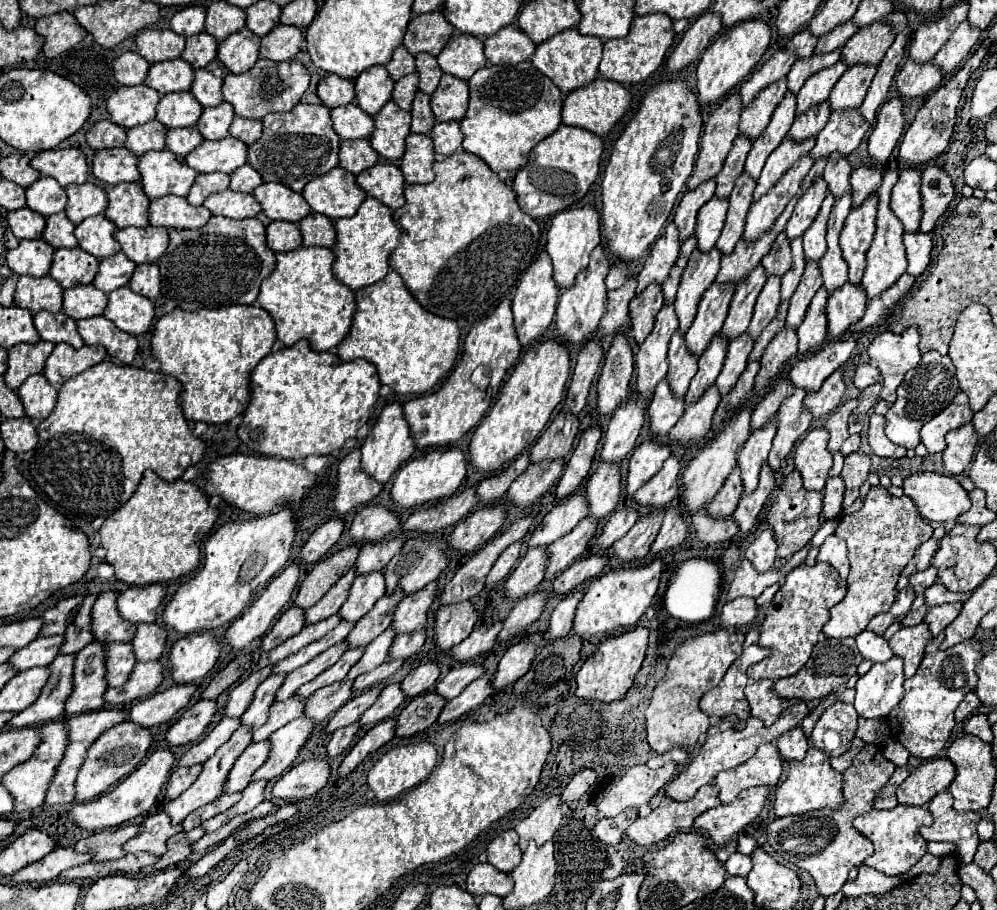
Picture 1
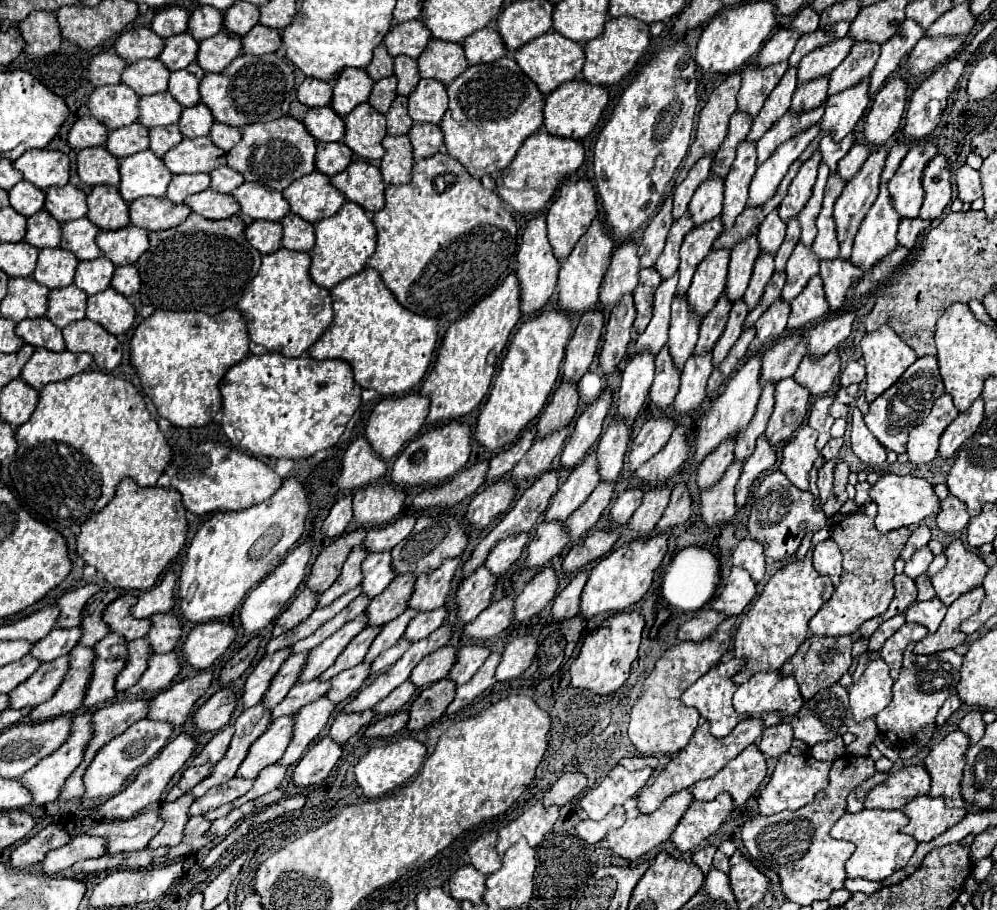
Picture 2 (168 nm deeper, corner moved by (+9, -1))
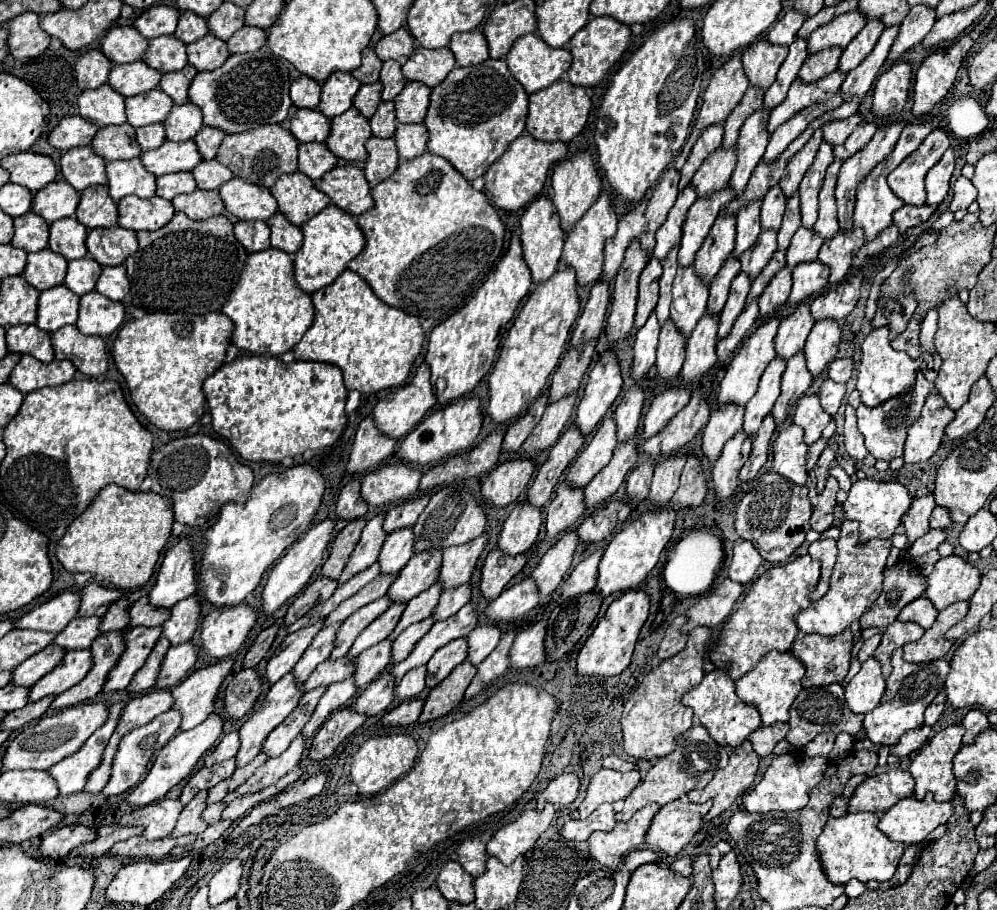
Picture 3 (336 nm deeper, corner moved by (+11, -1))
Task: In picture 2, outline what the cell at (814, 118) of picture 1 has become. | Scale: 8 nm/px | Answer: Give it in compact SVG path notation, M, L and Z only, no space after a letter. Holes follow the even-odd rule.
M817 77L817 81L799 85L793 93L791 109L795 113L801 113L801 111L811 111L811 109L819 107L827 97L827 83L829 83L827 77Z

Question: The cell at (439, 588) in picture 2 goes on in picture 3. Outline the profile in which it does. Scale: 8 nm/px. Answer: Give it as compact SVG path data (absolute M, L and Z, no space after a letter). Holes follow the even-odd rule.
M481 535L475 541L469 541L467 545L443 549L443 561L441 561L439 579L437 579L441 581L443 591L455 589L471 579L477 557L481 555L485 543L487 543L487 535Z

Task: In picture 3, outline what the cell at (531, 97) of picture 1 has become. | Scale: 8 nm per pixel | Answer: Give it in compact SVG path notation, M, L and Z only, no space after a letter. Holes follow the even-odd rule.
M487 59L471 67L455 67L431 93L425 125L429 129L427 149L445 157L467 181L487 173L487 169L525 131L529 95L511 75L505 59Z

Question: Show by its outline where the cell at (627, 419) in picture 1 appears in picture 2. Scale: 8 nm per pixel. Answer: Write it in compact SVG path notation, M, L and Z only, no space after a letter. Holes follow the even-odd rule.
M649 351L635 353L629 359L627 367L623 369L617 401L617 417L627 419L629 425L633 425L639 409L643 407L645 397L649 395L653 375L655 375L655 355Z

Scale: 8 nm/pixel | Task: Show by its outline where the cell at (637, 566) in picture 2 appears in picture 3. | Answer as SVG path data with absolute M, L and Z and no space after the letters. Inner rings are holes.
M649 511L643 513L637 521L629 523L625 529L621 529L609 547L605 549L601 563L599 563L599 575L597 575L597 587L595 593L601 597L609 597L613 593L627 593L631 589L637 589L651 569L657 565L661 551L669 543L673 535L673 525L675 525L675 511Z

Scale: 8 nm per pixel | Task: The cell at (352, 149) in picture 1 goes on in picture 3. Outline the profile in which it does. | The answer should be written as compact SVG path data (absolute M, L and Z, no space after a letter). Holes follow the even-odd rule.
M325 143L299 145L299 171L303 171L313 181L321 179L335 165L337 165L337 157L327 149Z

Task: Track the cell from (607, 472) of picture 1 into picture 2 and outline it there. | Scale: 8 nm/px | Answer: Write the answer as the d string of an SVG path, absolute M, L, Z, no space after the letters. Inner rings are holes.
M611 421L603 437L599 439L597 459L599 459L599 475L605 481L615 481L623 467L627 443L631 439L631 427L625 421Z

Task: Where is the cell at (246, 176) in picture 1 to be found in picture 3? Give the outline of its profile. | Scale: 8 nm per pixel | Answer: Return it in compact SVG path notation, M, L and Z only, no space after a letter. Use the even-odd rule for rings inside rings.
M209 159L209 161L201 161L193 169L193 177L199 189L219 189L219 185L233 179L233 173L231 169L221 165L217 159Z

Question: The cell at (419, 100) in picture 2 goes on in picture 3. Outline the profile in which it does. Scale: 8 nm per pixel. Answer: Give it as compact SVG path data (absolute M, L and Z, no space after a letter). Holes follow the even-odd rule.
M409 81L395 97L395 113L399 123L423 123L431 103L431 87L419 81Z

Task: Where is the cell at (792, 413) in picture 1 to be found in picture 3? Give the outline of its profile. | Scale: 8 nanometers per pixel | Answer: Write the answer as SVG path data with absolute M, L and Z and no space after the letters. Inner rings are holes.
M803 353L791 357L791 361L787 361L787 369L781 377L781 395L771 411L777 425L783 425L787 421L791 405L797 405L797 401L809 389L811 381L813 381L813 377L811 377L811 373L807 373L807 367L803 365Z

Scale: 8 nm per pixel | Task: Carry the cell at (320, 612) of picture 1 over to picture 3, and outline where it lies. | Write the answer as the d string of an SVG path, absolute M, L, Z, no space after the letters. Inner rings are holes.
M377 513L375 517L371 517L361 533L361 539L357 543L357 547L353 549L341 577L339 577L339 585L343 585L347 579L351 579L353 575L369 569L377 557L379 557L379 549L383 545L387 535L383 535L383 513Z

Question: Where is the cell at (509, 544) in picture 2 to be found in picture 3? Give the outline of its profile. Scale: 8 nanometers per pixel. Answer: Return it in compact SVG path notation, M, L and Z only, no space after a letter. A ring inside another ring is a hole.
M517 503L507 521L503 523L503 529L499 533L497 549L503 551L509 557L517 557L531 549L539 535L541 527L541 511L531 505Z

